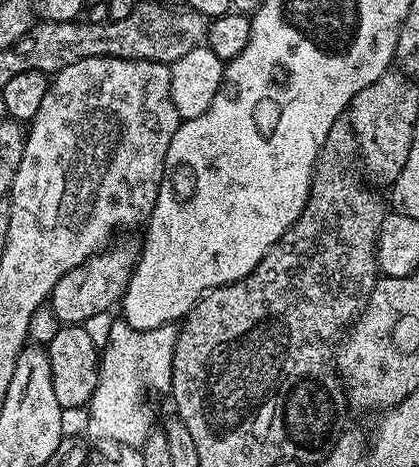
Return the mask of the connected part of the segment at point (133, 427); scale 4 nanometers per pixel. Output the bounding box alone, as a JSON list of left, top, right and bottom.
[87,318,173,448]

